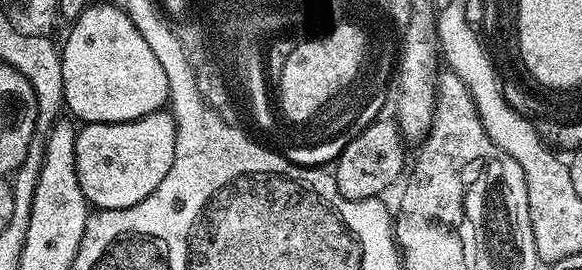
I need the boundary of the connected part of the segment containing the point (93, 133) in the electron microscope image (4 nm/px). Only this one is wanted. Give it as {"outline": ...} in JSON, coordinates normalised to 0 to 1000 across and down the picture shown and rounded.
{"outline":[[[290,415],[256,419],[237,448],[204,448],[201,456],[148,456],[132,481],[127,515],[127,604],[134,637],[134,674],[149,748],[168,774],[218,774],[241,737],[261,722],[275,693],[275,663],[289,648],[289,619],[299,600],[302,493],[299,441]]]}

